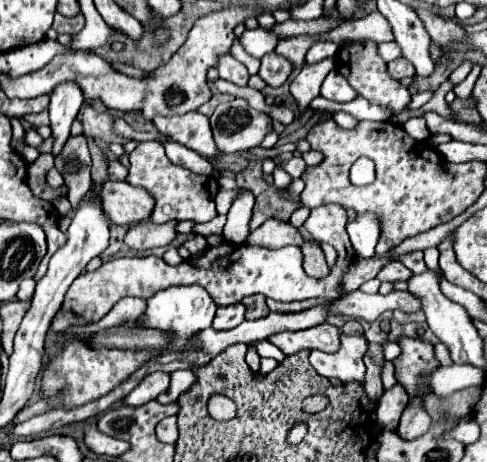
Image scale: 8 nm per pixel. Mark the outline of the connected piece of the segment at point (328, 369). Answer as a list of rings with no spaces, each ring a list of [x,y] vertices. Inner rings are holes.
[[[339,334],[341,346],[337,352],[327,354],[319,350],[311,350],[309,362],[317,374],[325,378],[339,378],[341,382],[351,382],[351,380],[365,380],[365,364],[363,356],[367,352],[367,338],[365,336],[347,336]]]

